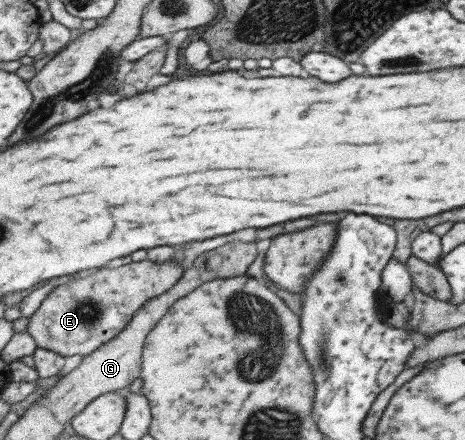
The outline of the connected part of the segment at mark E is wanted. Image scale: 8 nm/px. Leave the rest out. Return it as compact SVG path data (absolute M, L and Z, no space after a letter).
M172 259L165 263L153 263L153 261L137 261L129 265L121 265L115 269L95 269L86 271L78 277L71 277L67 283L55 286L42 300L37 310L28 318L26 332L33 338L37 348L57 352L63 357L70 355L89 355L123 329L132 315L152 297L165 293L179 280L182 270L179 264Z

